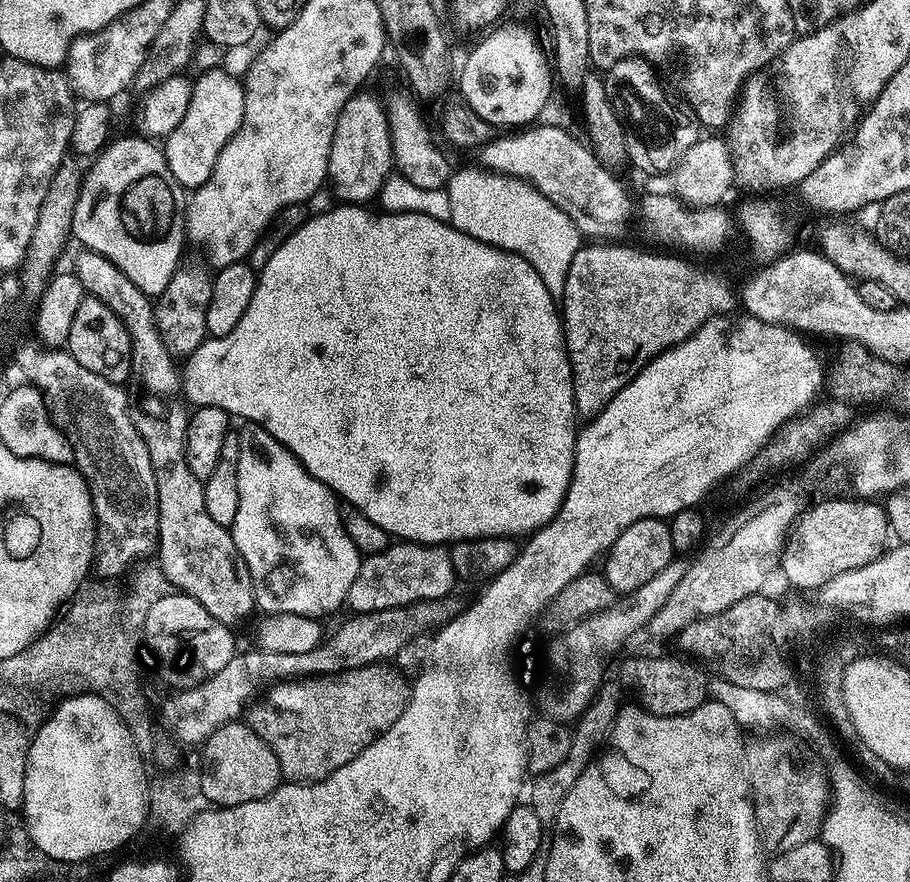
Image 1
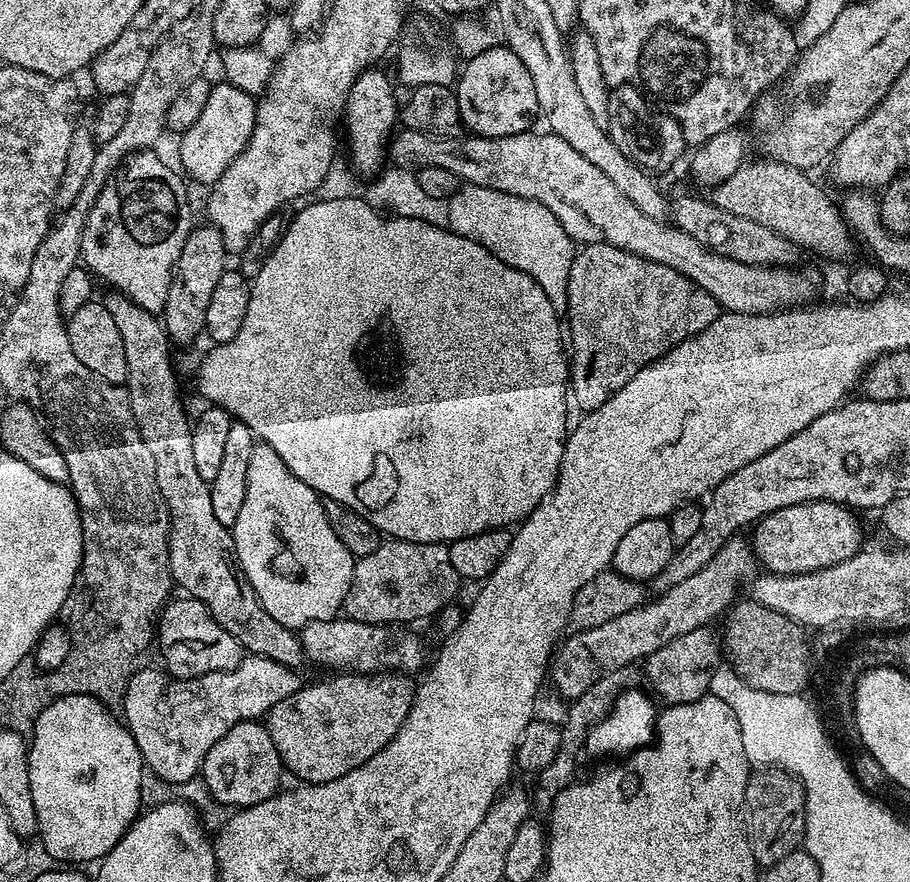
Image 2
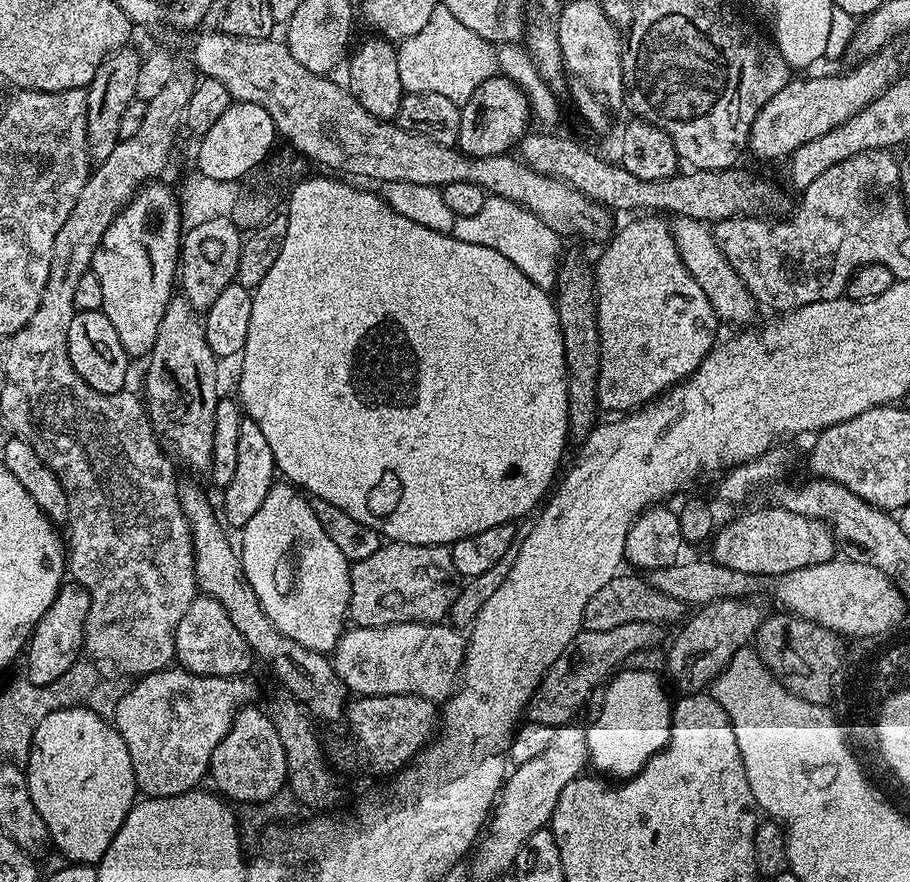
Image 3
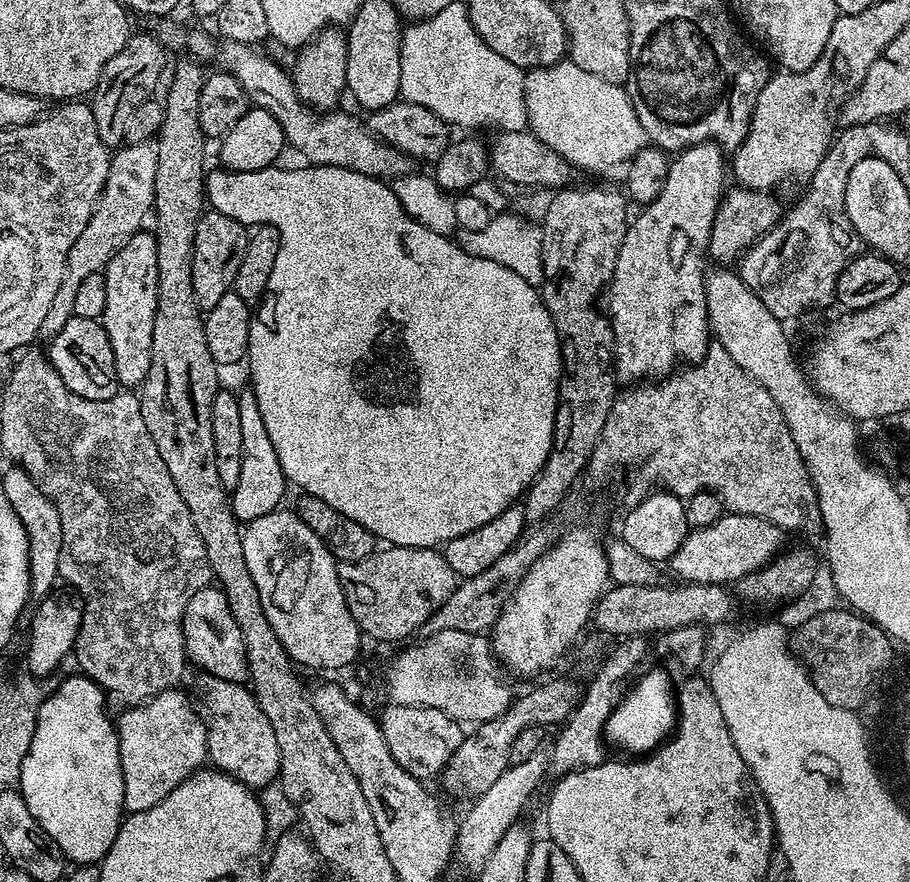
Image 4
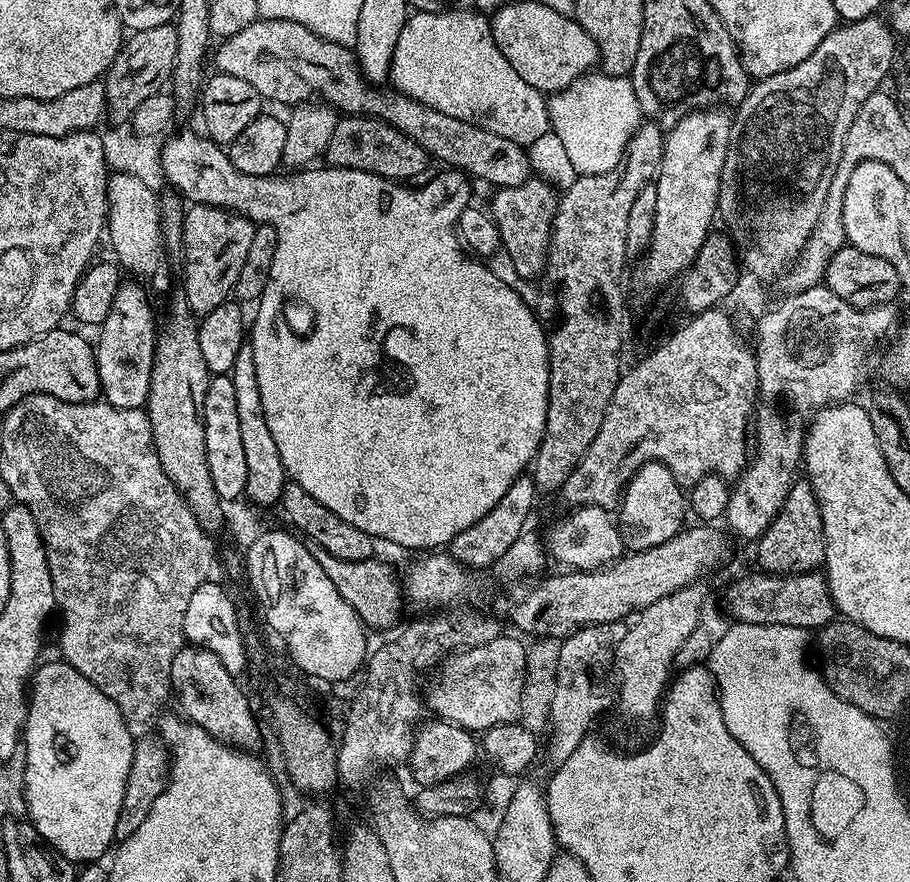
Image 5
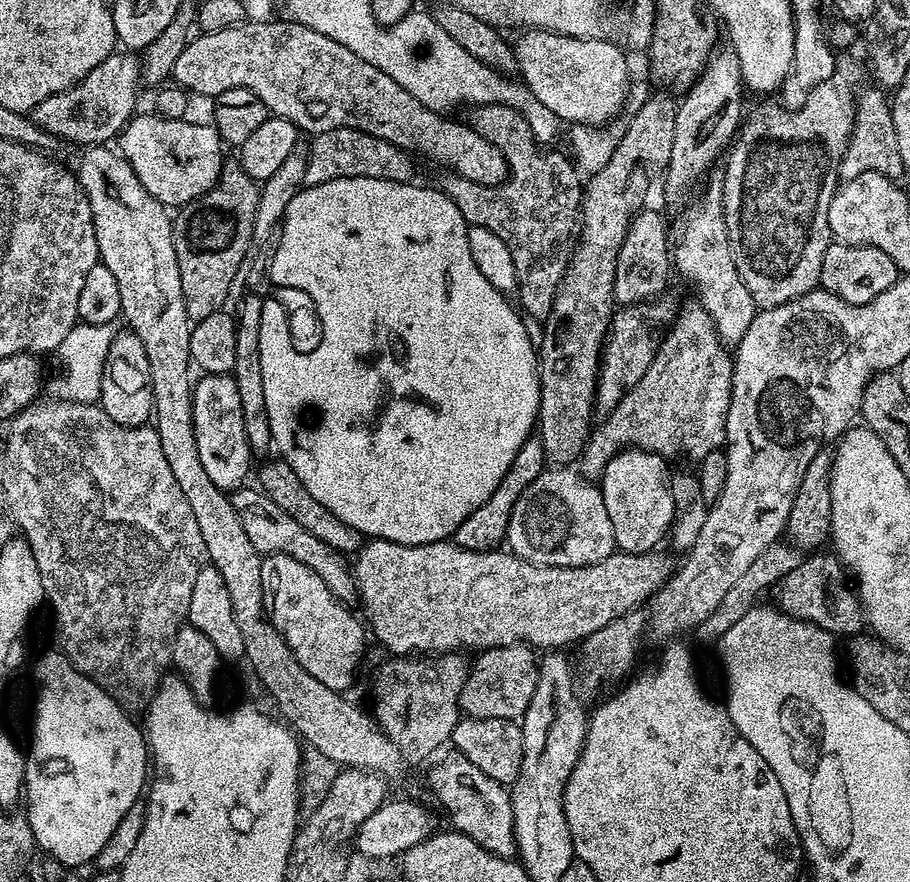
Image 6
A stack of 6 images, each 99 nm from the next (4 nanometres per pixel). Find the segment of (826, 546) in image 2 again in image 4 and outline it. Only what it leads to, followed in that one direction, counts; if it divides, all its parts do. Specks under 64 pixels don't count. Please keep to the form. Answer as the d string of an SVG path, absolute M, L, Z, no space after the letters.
M724 514L712 525L691 529L682 546L672 556L670 567L684 582L727 585L755 568L763 568L781 551L784 536L779 525L772 524L762 516Z

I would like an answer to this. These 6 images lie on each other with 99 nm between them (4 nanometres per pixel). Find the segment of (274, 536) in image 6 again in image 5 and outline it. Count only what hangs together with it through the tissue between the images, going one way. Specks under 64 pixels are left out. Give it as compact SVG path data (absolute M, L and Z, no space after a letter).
M317 547L312 548L312 553L314 558L318 558L318 566L326 570L326 578L334 582L334 590L338 590L342 598L346 598L348 605L356 611L358 618L369 629L392 627L395 629L401 623L400 611L403 610L404 604L406 605L406 596L402 591L401 581L392 573L390 565L383 564L379 558L362 562L346 562L342 558L334 558L326 554L326 550Z

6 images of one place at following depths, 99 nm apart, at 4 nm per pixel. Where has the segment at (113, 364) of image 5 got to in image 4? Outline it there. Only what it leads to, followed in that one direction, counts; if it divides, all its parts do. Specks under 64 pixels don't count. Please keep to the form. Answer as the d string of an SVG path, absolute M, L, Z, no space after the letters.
M141 230L128 237L104 269L106 310L102 323L114 346L114 370L118 382L132 390L143 384L150 370L154 314L158 306L158 246L151 231Z

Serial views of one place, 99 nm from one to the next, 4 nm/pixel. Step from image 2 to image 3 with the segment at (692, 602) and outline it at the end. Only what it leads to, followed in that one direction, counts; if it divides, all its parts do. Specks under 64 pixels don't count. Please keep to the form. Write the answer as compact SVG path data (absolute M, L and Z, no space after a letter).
M626 622L610 630L577 632L575 638L566 646L566 650L558 654L558 658L549 666L548 673L540 680L534 706L527 709L527 719L553 726L575 721L576 711L587 702L588 695L596 687L600 688L624 664L623 660L628 660L635 652L659 642L660 636L656 631L657 625L650 622Z

